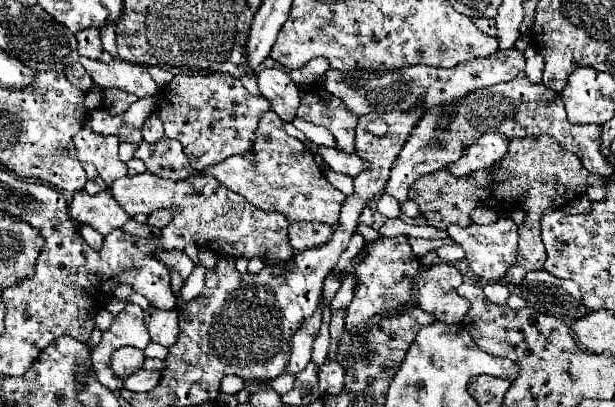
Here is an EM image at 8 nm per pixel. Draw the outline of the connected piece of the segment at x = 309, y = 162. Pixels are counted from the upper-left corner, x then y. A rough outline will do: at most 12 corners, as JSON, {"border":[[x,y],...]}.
{"border":[[272,111],[248,155],[204,173],[290,225],[334,227],[346,195]]}

